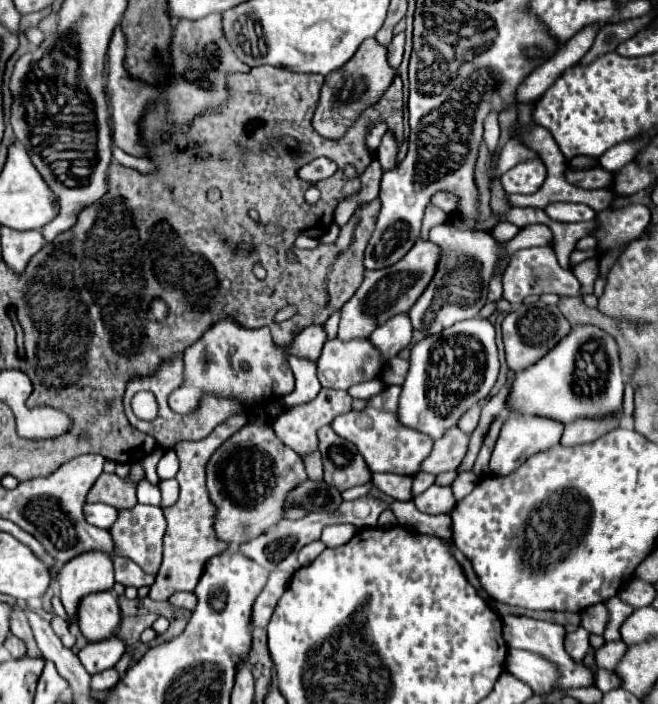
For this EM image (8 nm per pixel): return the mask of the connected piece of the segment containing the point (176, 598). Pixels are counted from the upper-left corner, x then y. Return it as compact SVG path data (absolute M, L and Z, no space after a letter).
M178 593L178 595L172 595L168 599L170 605L178 607L178 609L186 609L186 611L194 611L196 607L196 595L194 593Z

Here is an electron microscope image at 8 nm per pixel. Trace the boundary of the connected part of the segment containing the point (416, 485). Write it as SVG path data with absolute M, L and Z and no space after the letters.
M419 472L413 477L412 495L413 497L423 493L428 487L435 483L436 476L430 473Z

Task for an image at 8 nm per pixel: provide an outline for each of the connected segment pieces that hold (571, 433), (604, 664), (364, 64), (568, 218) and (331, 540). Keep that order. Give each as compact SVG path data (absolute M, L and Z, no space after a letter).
M618 411L614 415L604 415L604 417L580 417L574 419L572 423L568 423L564 427L564 435L560 439L562 445L582 445L582 443L590 443L598 437L602 437L604 433L620 427L620 421L624 413Z
M606 641L600 649L594 651L594 661L600 669L604 671L610 671L614 673L616 671L616 665L620 663L620 659L624 657L626 653L626 645L622 641Z
M366 39L362 47L358 47L358 55L346 63L346 67L340 67L338 71L326 75L326 81L320 91L320 101L316 107L316 113L312 117L312 127L326 139L340 139L346 135L346 131L354 125L358 115L372 107L388 89L392 83L396 71L388 67L386 59L386 47L378 45L376 39Z
M558 202L544 209L546 214L554 221L562 223L586 222L594 219L594 209L584 204L571 202Z
M350 523L346 525L330 525L322 531L322 541L328 545L328 547L338 547L338 545L344 545L352 539L352 533L354 533L354 527Z

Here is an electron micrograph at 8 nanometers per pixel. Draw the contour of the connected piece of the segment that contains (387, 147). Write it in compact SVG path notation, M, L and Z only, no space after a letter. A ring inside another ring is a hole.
M390 133L384 135L380 147L378 147L378 155L376 159L380 161L382 169L394 169L396 167L396 155L398 155L398 149L396 149L396 141Z

